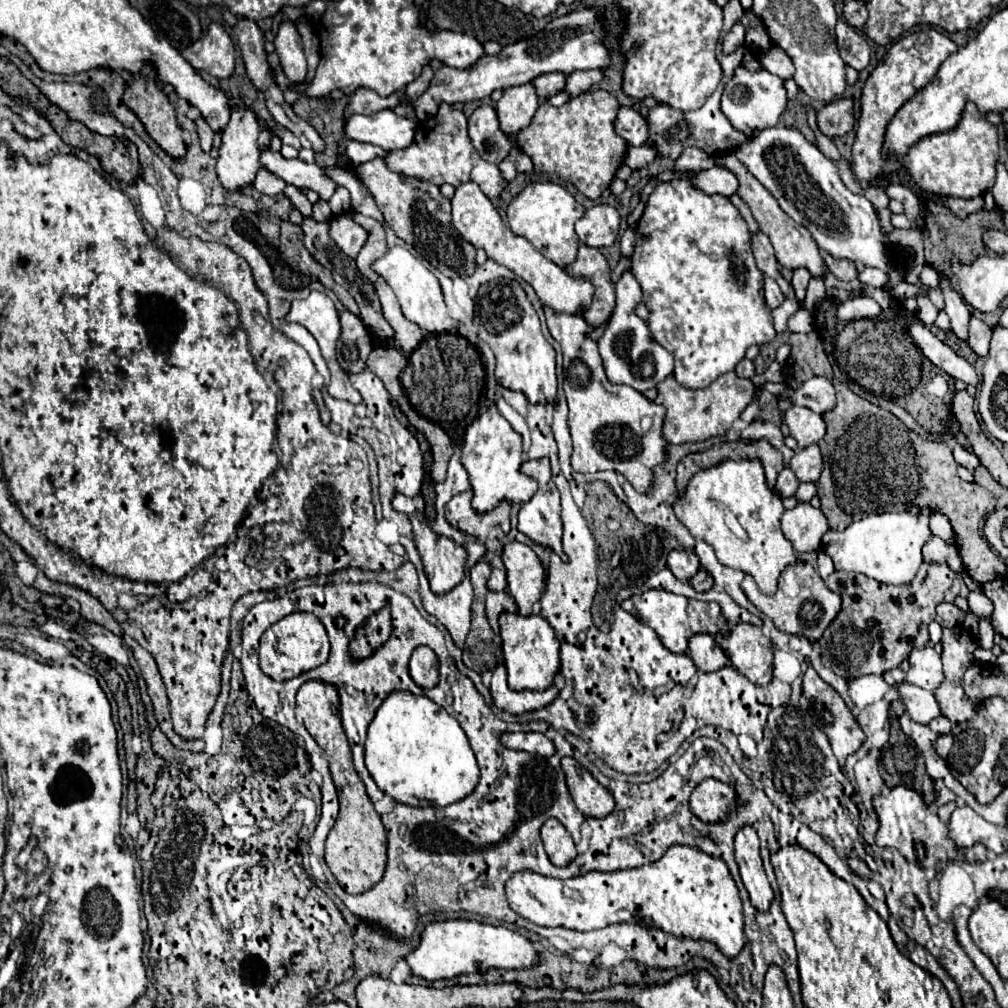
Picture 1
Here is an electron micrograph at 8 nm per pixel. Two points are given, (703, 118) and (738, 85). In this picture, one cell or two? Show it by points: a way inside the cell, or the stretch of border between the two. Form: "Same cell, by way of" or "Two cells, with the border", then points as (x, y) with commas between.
Two cells, with the border (742, 65), (734, 71), (731, 80), (725, 84), (720, 105), (723, 114), (727, 116), (731, 124), (737, 130), (743, 132), (748, 139)

